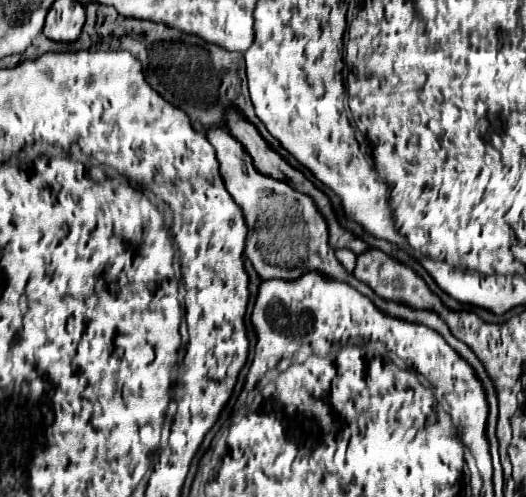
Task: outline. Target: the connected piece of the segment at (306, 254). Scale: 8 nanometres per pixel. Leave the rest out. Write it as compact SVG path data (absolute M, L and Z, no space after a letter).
M212 129L212 131L208 131L208 141L216 149L226 189L234 197L234 201L242 207L246 223L248 223L248 243L246 243L244 253L252 261L254 269L258 271L258 275L264 281L266 279L298 279L298 275L304 275L306 271L318 271L336 281L350 283L358 293L366 295L386 315L396 317L396 319L406 319L408 323L422 323L422 325L430 327L432 331L440 333L458 355L470 355L470 347L466 347L462 341L454 339L454 335L450 333L446 323L434 311L418 311L418 309L410 309L406 305L386 303L368 285L358 281L354 275L346 273L346 269L336 259L334 249L328 245L326 221L322 219L322 215L318 213L316 205L312 203L312 199L308 195L294 191L284 181L276 181L272 177L258 173L250 161L250 155L246 153L246 149L228 131Z

